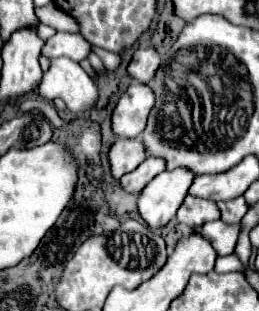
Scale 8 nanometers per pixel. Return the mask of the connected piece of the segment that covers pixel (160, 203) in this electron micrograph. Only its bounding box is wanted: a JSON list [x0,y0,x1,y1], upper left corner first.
[138,167,196,227]

